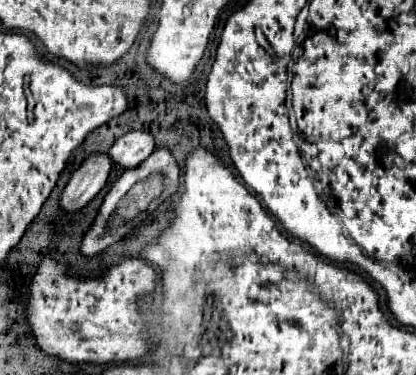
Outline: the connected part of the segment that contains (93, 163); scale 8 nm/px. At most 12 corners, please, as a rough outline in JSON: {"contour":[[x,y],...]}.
{"contour":[[107,153],[91,155],[71,175],[59,207],[83,209],[105,187]]}

